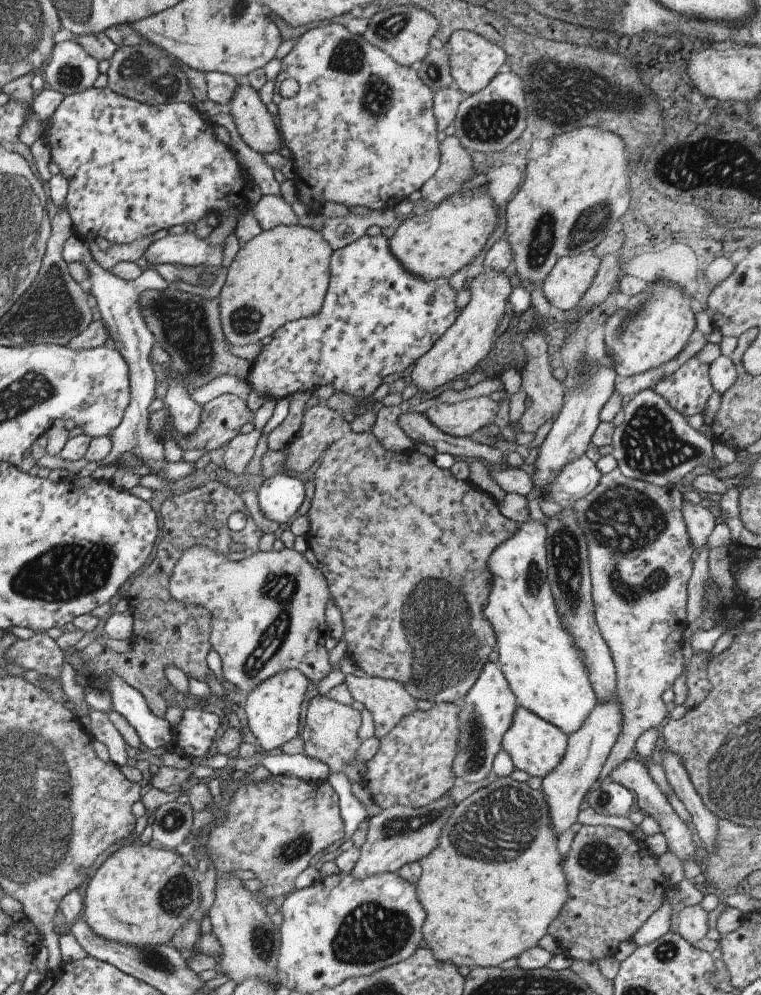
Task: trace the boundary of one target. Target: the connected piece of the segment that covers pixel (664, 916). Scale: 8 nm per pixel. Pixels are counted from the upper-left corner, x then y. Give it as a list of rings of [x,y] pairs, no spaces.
[[[678,884],[670,886],[670,890],[666,894],[670,896],[668,902],[664,905],[661,904],[659,909],[652,913],[652,916],[631,936],[631,940],[638,947],[652,944],[670,932],[671,899],[674,897],[677,887]]]

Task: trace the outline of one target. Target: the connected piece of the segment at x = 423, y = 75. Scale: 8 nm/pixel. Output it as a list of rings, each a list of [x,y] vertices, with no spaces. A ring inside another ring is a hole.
[[[430,48],[421,63],[418,76],[433,92],[453,86],[447,48]]]

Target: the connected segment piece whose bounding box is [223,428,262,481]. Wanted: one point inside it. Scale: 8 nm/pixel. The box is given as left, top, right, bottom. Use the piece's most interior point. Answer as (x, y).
(241, 448)

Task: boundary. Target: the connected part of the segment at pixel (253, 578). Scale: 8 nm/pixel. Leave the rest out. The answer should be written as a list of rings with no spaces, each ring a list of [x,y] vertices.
[[[193,545],[186,549],[178,562],[173,568],[173,574],[169,579],[169,593],[177,600],[183,603],[192,603],[194,605],[205,606],[211,614],[211,645],[212,649],[216,650],[221,656],[223,678],[228,682],[232,682],[236,686],[236,699],[241,701],[248,696],[260,683],[263,683],[268,678],[278,674],[280,671],[288,671],[289,669],[296,669],[300,671],[306,678],[309,678],[311,684],[315,686],[320,680],[326,678],[331,671],[330,662],[328,661],[328,651],[324,647],[324,642],[329,636],[330,629],[326,620],[324,619],[324,610],[326,604],[331,598],[327,578],[324,573],[318,568],[314,567],[302,553],[298,553],[293,548],[284,547],[280,551],[258,551],[251,557],[238,560],[237,557],[230,555],[221,555],[214,552],[212,549],[202,547],[201,545]]]

